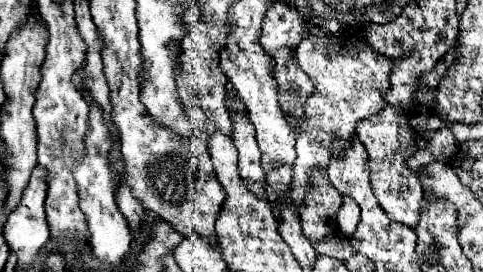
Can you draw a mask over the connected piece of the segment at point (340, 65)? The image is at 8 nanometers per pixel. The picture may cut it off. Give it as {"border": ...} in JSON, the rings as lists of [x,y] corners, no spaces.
{"border":[[[309,36],[305,38],[299,46],[297,46],[297,60],[301,64],[301,68],[305,68],[307,76],[311,76],[313,86],[315,86],[315,94],[311,96],[311,100],[305,102],[305,116],[299,120],[301,122],[301,132],[297,136],[297,160],[293,164],[293,178],[289,184],[289,190],[285,196],[277,198],[271,204],[273,216],[277,222],[281,222],[283,216],[283,208],[291,208],[291,210],[299,210],[305,202],[305,196],[311,192],[311,172],[313,170],[327,170],[329,162],[333,158],[331,154],[331,144],[341,138],[341,140],[353,140],[355,138],[355,124],[357,120],[363,120],[367,116],[373,116],[377,112],[381,112],[381,108],[387,106],[387,100],[383,98],[383,88],[385,94],[389,92],[389,76],[391,70],[395,66],[393,58],[387,58],[385,54],[379,54],[375,48],[371,48],[369,44],[355,44],[355,38],[347,38],[347,36]]]}

